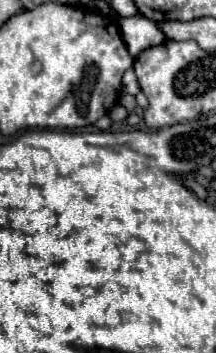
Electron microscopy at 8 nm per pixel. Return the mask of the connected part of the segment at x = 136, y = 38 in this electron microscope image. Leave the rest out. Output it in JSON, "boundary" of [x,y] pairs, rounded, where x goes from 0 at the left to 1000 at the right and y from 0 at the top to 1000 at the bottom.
{"boundary":[[[569,48],[569,54],[551,54],[551,82],[560,82],[569,116],[616,161],[681,133],[736,127],[764,116],[764,99],[681,48]]]}

